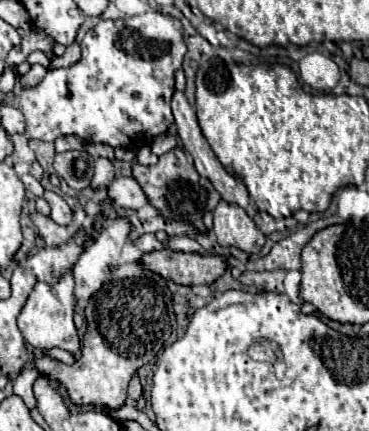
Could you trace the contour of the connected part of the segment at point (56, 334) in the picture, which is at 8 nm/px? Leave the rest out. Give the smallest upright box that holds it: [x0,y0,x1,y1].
[17,273,81,353]

